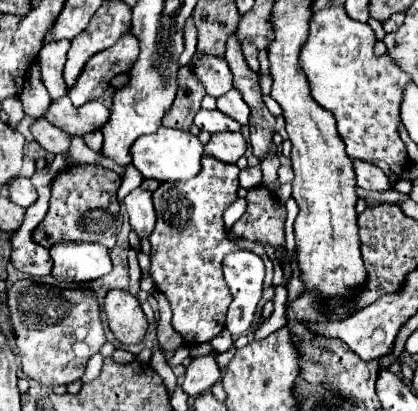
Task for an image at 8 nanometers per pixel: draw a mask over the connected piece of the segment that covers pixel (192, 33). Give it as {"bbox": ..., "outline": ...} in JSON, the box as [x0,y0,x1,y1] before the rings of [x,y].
{"bbox":[180,18,198,66],"outline":[[[190,18],[186,22],[186,32],[184,32],[184,42],[186,42],[186,48],[180,56],[180,66],[186,66],[190,62],[190,58],[194,56],[196,52],[196,42],[198,42],[198,32],[196,32],[196,26],[194,26],[194,20]]]}

